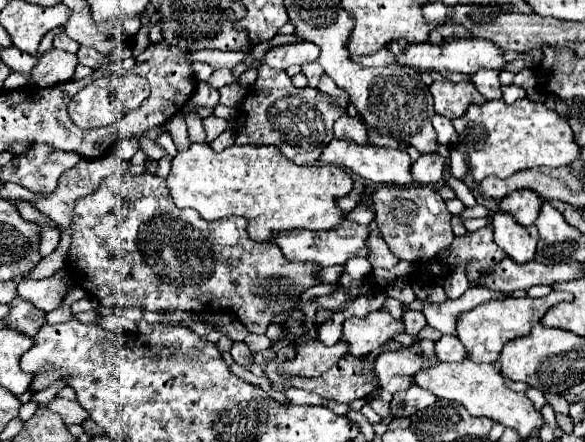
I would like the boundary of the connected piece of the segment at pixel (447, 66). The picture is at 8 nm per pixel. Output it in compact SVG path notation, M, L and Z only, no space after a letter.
M459 39L459 41L449 41L443 47L429 45L429 43L419 43L419 45L401 45L397 41L387 45L387 51L397 59L397 63L415 67L415 69L425 69L425 71L459 71L459 73L475 73L481 67L485 69L497 69L501 71L505 67L505 61L501 59L501 49L493 43L487 43L485 39Z

